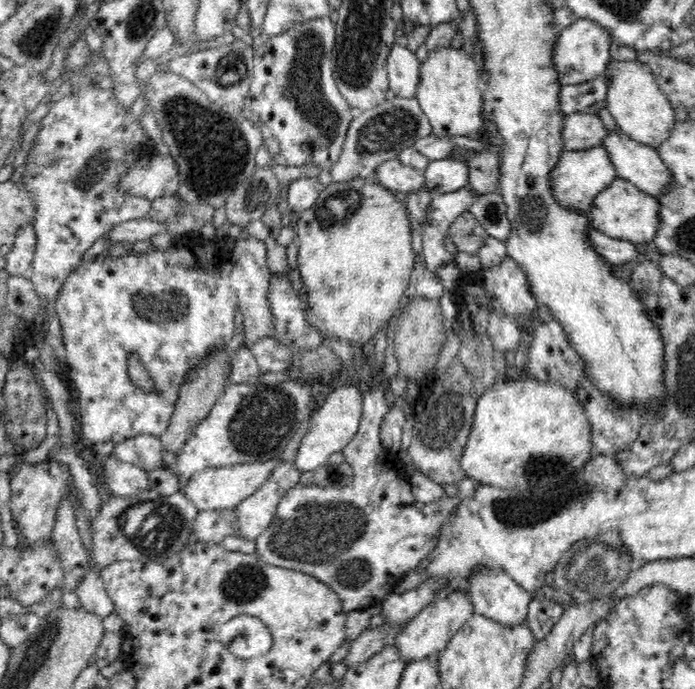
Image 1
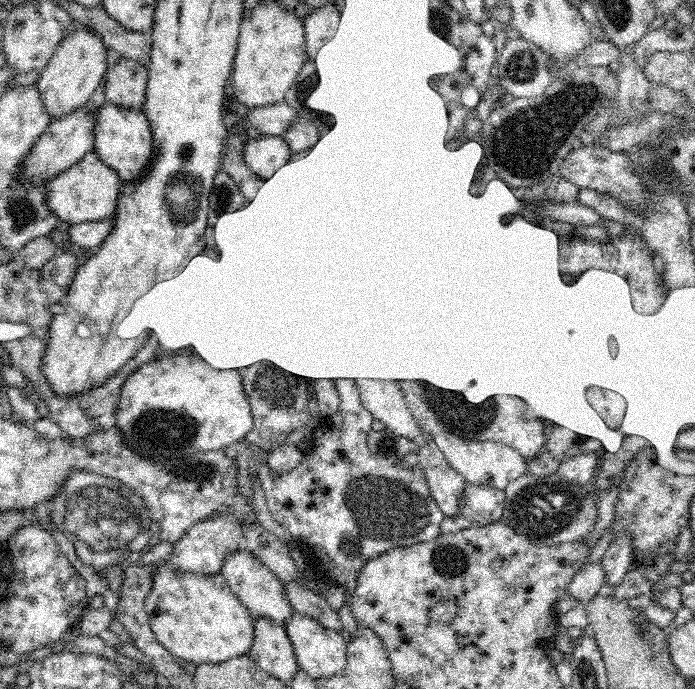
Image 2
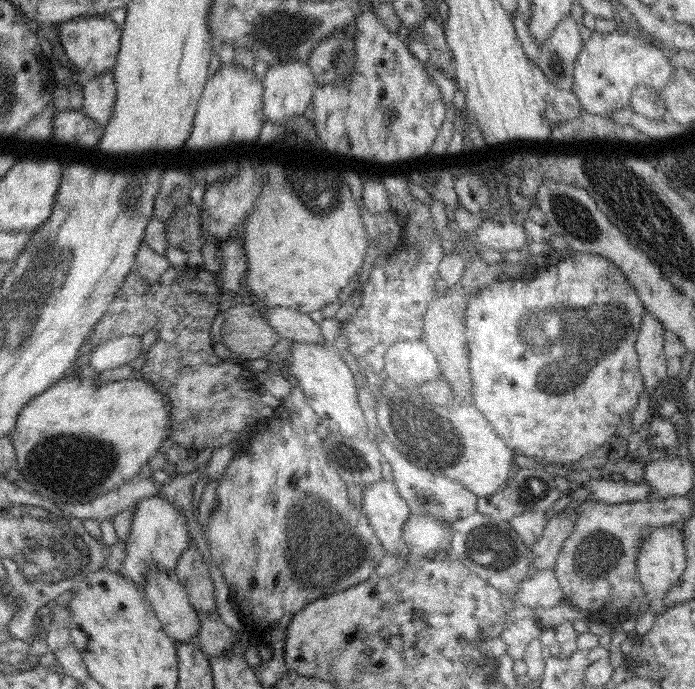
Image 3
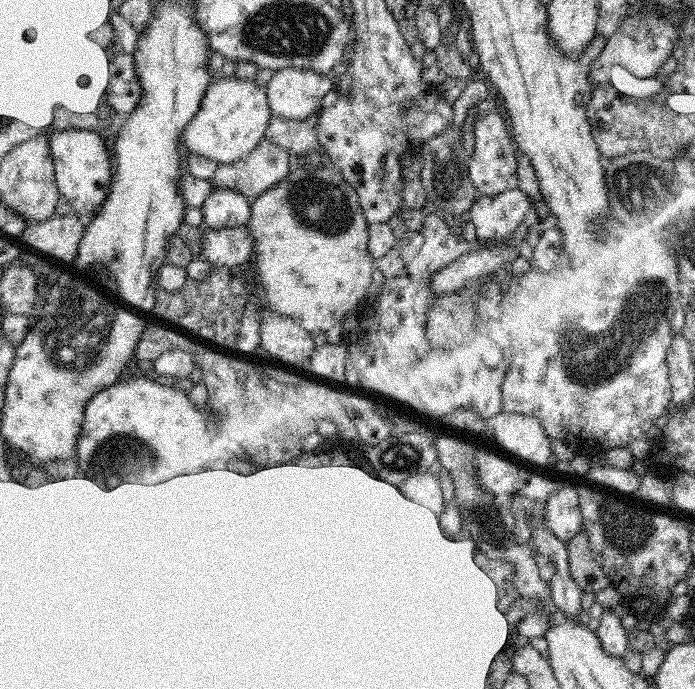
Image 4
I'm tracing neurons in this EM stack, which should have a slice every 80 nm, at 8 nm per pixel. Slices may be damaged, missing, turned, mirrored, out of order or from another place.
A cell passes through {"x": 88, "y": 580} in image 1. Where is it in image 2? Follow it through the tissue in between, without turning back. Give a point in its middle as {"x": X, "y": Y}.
{"x": 586, "y": 586}

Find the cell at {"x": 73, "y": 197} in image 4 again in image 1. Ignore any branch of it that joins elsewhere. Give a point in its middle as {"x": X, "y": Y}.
{"x": 583, "y": 172}

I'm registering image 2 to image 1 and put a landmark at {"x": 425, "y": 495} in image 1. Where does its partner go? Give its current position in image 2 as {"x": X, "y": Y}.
{"x": 292, "y": 458}

